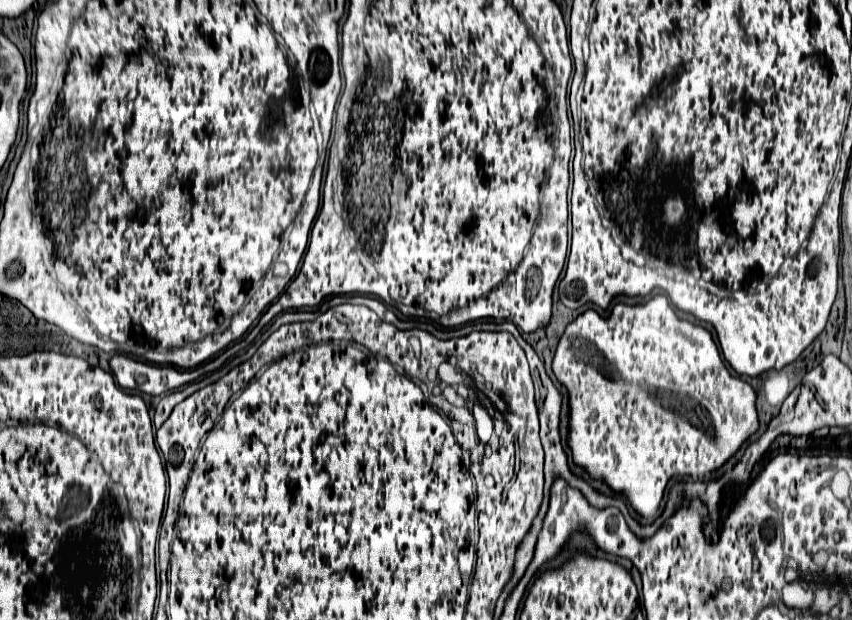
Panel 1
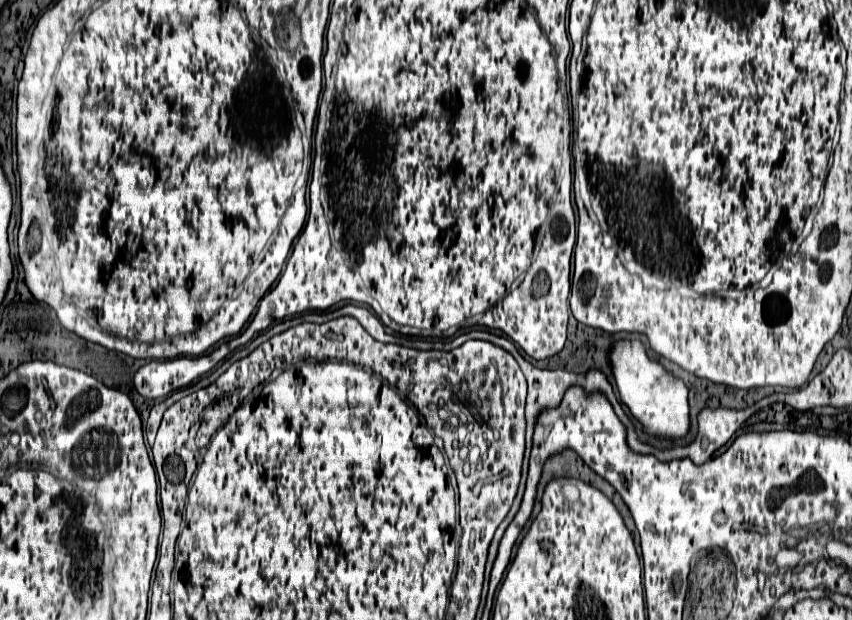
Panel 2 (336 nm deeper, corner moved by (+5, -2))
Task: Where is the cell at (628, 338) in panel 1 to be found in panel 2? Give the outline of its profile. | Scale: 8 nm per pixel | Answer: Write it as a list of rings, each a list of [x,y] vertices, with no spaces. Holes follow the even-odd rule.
[[[618,341],[610,353],[610,361],[620,401],[632,411],[632,415],[644,425],[648,433],[664,437],[684,437],[688,433],[688,389],[682,379],[672,377],[662,365],[648,359],[640,341]]]

